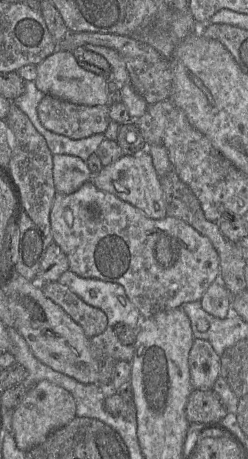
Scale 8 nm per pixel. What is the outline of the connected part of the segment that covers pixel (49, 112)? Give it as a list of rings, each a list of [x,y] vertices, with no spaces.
[[[45,95],[38,104],[37,113],[42,125],[70,139],[82,139],[104,134],[110,122],[107,105],[74,104],[51,95]]]

